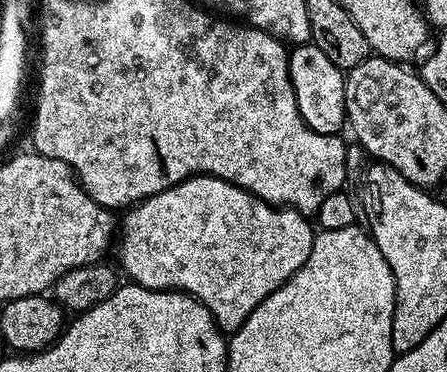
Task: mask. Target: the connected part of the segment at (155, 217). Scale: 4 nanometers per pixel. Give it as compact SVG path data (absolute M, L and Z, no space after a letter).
M188 176L183 182L179 182L167 190L163 190L159 194L141 201L140 204L133 205L122 216L125 217L122 220L120 217L119 220L120 271L124 275L126 272L129 275L126 277L141 288L159 288L174 292L186 292L189 296L193 296L200 304L207 306L207 310L213 316L213 321L217 323L217 327L225 334L236 332L239 326L243 326L243 322L251 314L251 310L255 310L255 306L259 306L259 302L263 302L263 298L267 298L272 292L279 290L279 286L283 286L300 270L303 262L307 262L307 258L311 254L315 235L315 228L309 225L310 221L302 216L300 212L296 212L293 208L282 208L269 204L265 200L259 199L255 194L251 194L247 190L243 190L218 176Z

